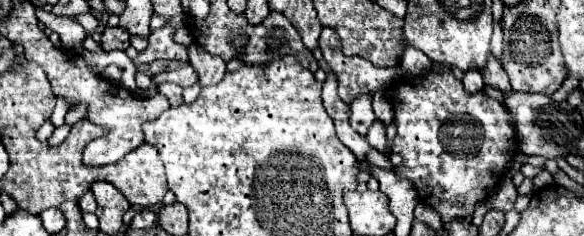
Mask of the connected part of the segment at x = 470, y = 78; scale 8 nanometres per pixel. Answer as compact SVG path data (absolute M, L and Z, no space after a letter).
M470 71L470 73L464 73L464 89L468 93L476 93L476 91L482 91L484 89L484 81L482 81L482 75L476 73L476 71Z

